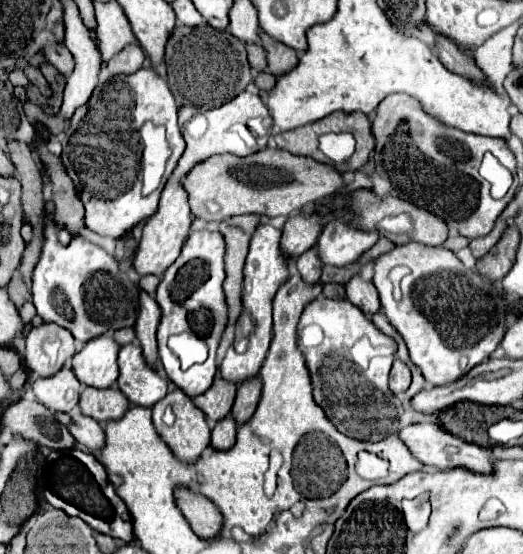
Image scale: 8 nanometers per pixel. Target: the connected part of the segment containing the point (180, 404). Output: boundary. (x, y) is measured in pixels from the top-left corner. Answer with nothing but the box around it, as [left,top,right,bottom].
[152,390,210,462]

